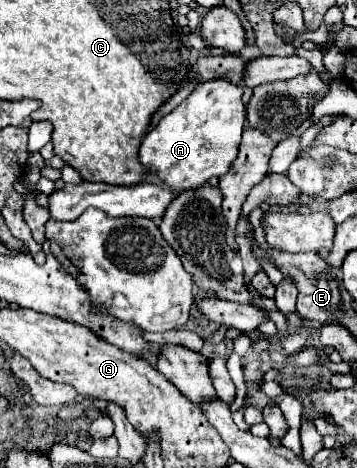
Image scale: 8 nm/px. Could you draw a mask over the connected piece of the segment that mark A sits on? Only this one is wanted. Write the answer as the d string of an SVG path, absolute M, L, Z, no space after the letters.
M226 79L202 83L142 139L138 161L156 171L160 181L174 193L200 187L210 177L224 175L230 169L230 163L238 155L244 121L242 87L226 83Z

